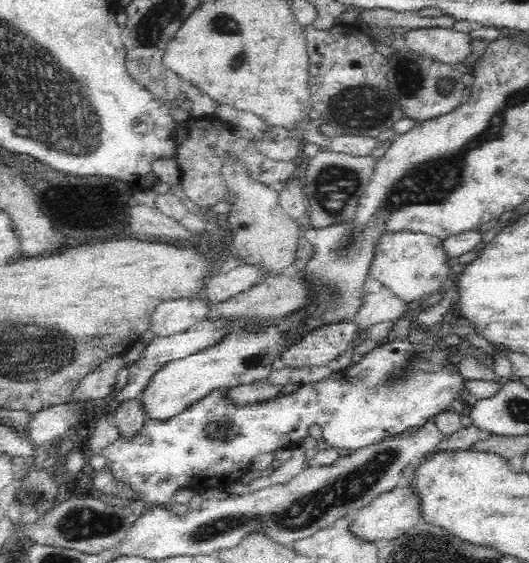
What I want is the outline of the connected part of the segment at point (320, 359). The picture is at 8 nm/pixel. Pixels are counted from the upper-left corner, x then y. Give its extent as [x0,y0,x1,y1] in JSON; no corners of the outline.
[281,320,354,366]

